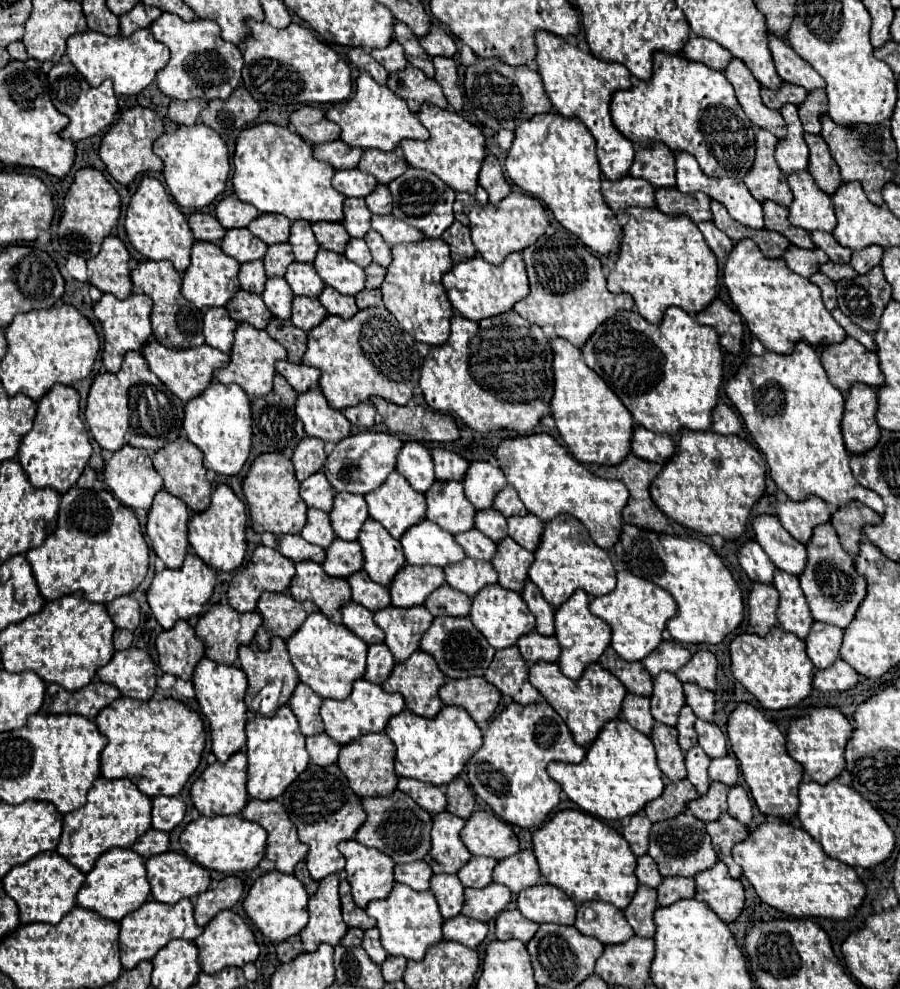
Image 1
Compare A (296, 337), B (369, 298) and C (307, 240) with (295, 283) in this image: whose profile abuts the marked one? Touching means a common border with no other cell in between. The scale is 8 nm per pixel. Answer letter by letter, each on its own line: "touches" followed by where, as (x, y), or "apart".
A: apart
B: apart
C: touches (303, 262)

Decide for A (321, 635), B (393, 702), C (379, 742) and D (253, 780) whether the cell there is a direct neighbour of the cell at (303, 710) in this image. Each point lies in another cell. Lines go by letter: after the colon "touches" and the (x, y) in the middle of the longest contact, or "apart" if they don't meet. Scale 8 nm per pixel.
A: touches (311, 689)
B: touches (320, 715)
C: apart
D: touches (296, 720)

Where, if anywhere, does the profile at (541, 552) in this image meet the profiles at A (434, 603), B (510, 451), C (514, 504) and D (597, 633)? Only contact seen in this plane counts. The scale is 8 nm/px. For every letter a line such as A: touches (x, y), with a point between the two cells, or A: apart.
A: apart
B: touches (565, 514)
C: apart
D: touches (572, 593)

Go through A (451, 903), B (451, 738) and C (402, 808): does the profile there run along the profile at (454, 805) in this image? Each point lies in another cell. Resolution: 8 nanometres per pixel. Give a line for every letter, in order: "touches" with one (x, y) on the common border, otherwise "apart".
A: apart
B: touches (450, 781)
C: apart

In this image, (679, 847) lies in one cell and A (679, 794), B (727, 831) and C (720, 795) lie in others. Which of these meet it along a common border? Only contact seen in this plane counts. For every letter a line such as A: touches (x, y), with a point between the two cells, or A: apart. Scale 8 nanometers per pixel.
A: touches (668, 818)
B: touches (711, 842)
C: touches (696, 816)

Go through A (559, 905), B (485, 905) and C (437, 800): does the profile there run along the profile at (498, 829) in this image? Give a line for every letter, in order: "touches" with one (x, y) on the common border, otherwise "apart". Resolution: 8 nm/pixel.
A: apart
B: apart
C: apart

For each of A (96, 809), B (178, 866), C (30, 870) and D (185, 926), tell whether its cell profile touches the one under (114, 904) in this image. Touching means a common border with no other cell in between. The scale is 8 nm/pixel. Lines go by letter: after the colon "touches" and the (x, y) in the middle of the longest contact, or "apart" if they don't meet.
A: touches (105, 852)
B: touches (147, 879)
C: touches (78, 889)
D: touches (134, 910)

